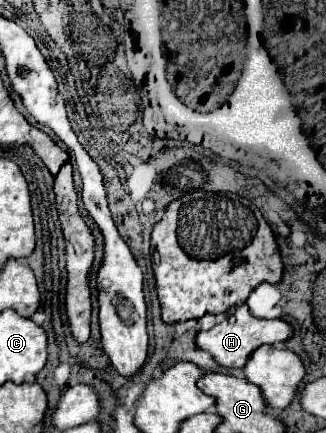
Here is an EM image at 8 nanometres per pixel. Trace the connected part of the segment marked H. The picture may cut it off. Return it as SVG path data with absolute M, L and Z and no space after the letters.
M241 305L241 307L235 309L235 321L229 321L225 317L223 321L215 323L211 329L207 329L207 331L201 329L195 335L195 345L199 349L207 351L219 365L229 367L229 369L233 369L233 367L241 369L245 365L247 357L259 345L263 345L263 343L269 343L269 345L281 343L289 337L291 337L291 327L285 321L281 321L281 319L263 319L263 321L259 321L257 317L251 317L251 313L247 313L247 305Z

